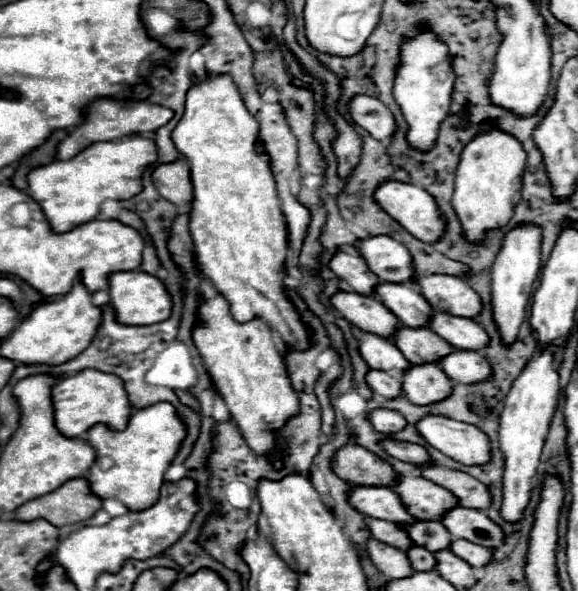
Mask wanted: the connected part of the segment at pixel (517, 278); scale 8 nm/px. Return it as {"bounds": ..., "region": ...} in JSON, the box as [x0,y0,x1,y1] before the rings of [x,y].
{"bounds":[491,227,541,347],"region":[[[515,227],[505,235],[503,247],[493,263],[491,271],[491,305],[493,305],[493,323],[499,331],[501,343],[505,347],[513,345],[517,339],[517,331],[527,315],[529,297],[533,291],[533,283],[539,275],[541,259],[539,259],[539,231],[535,227]]]}

